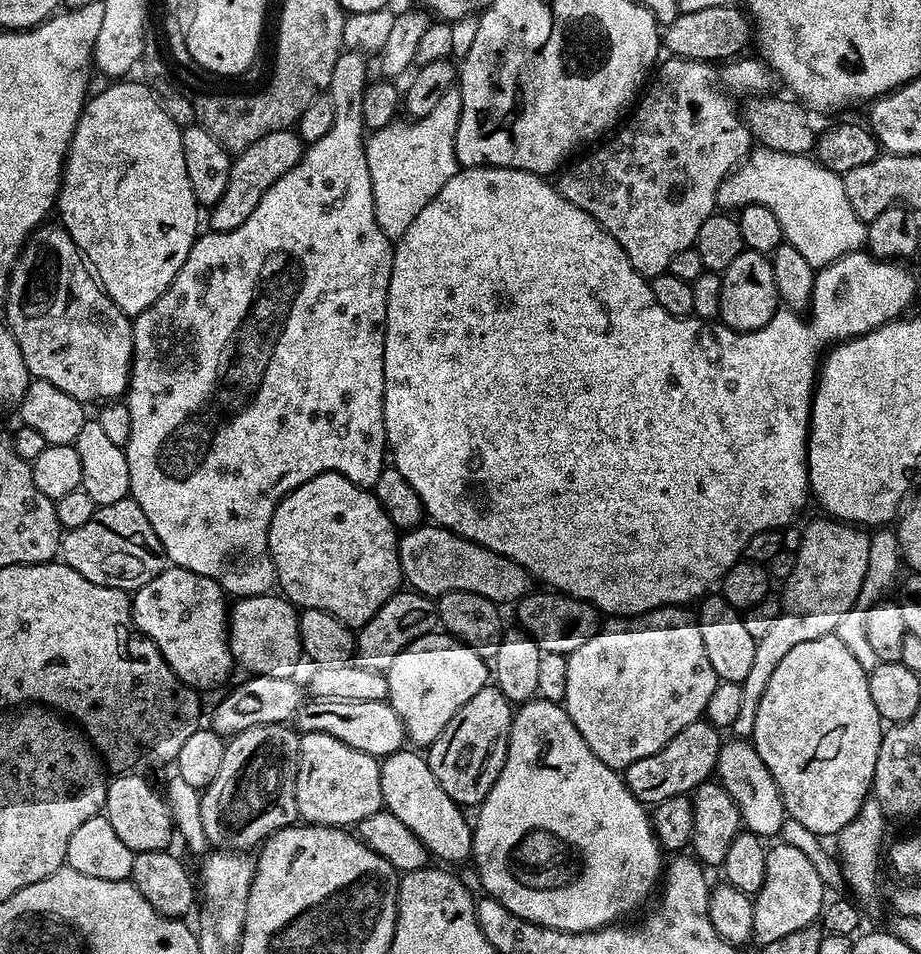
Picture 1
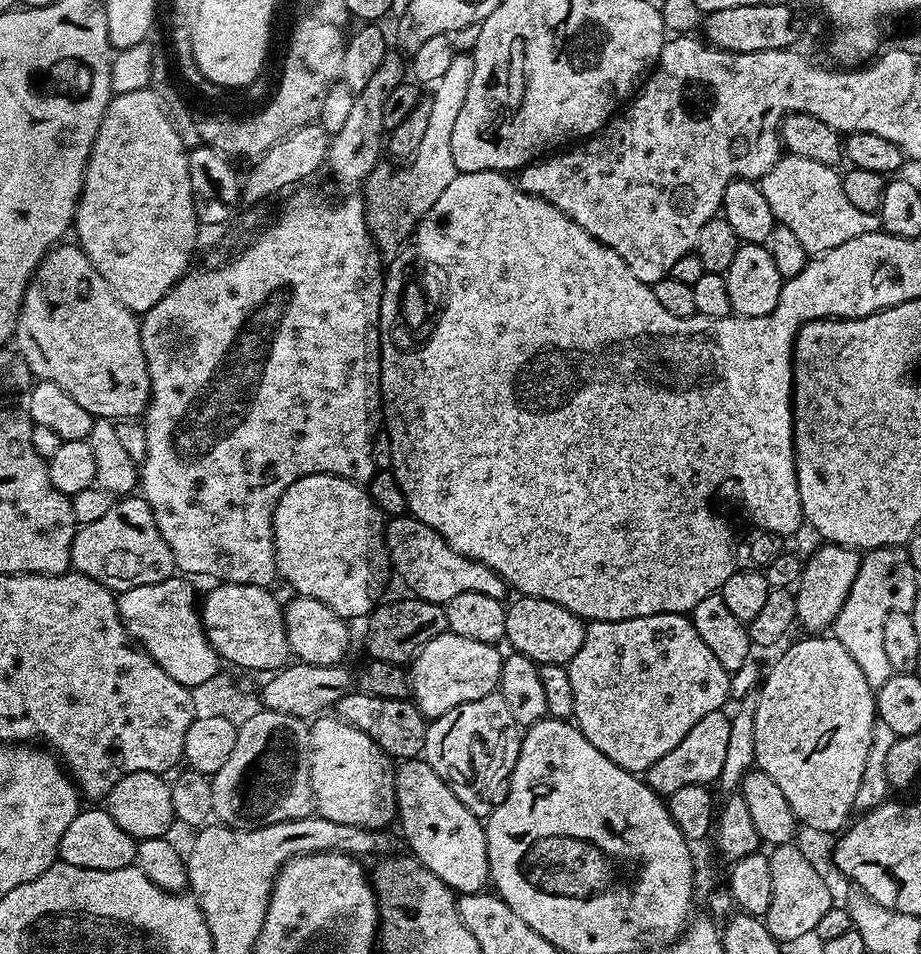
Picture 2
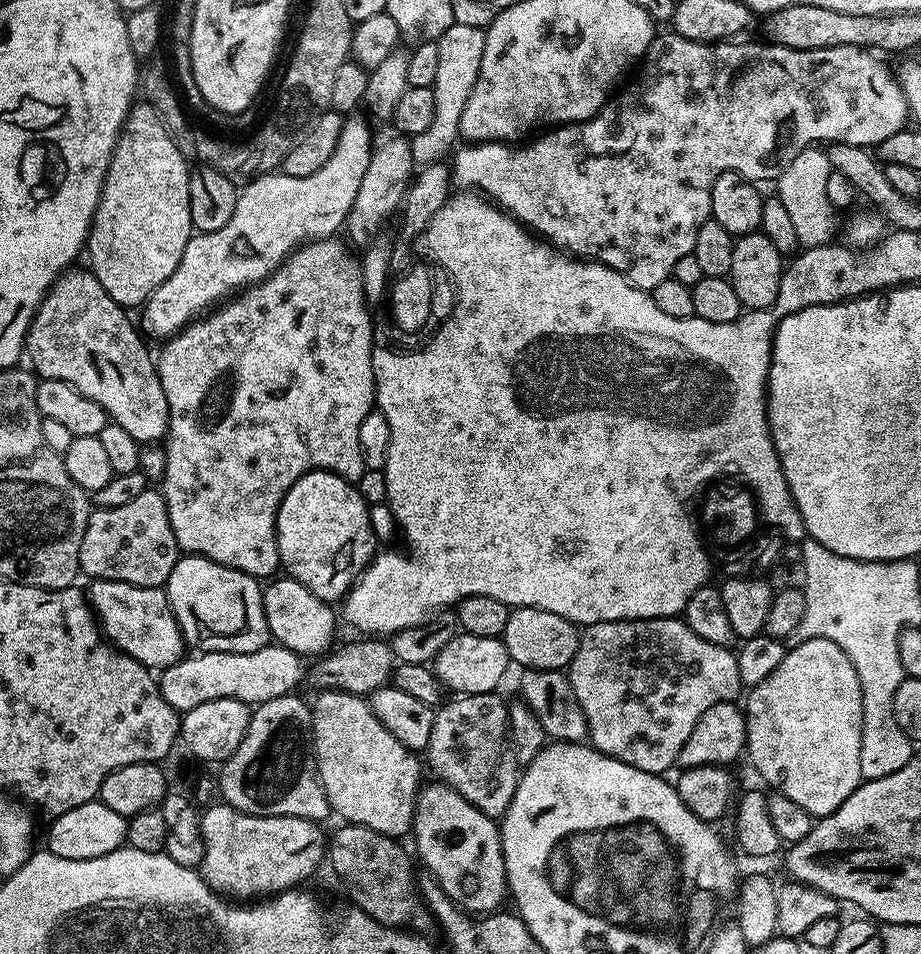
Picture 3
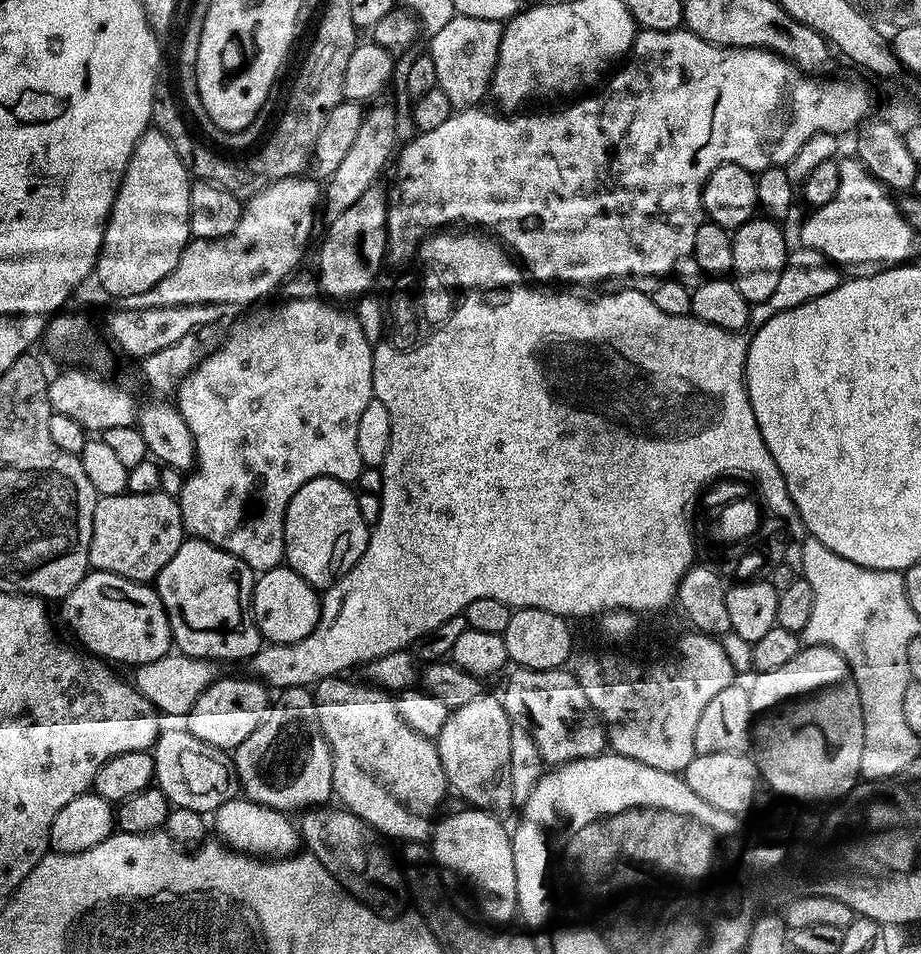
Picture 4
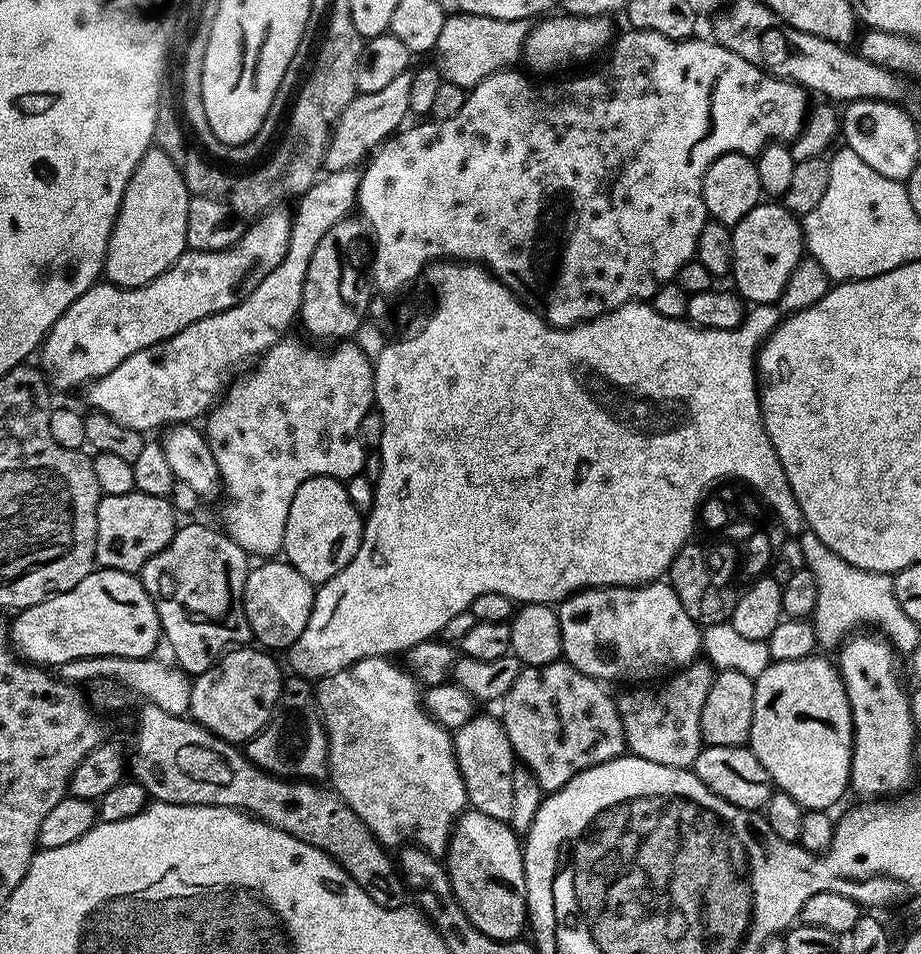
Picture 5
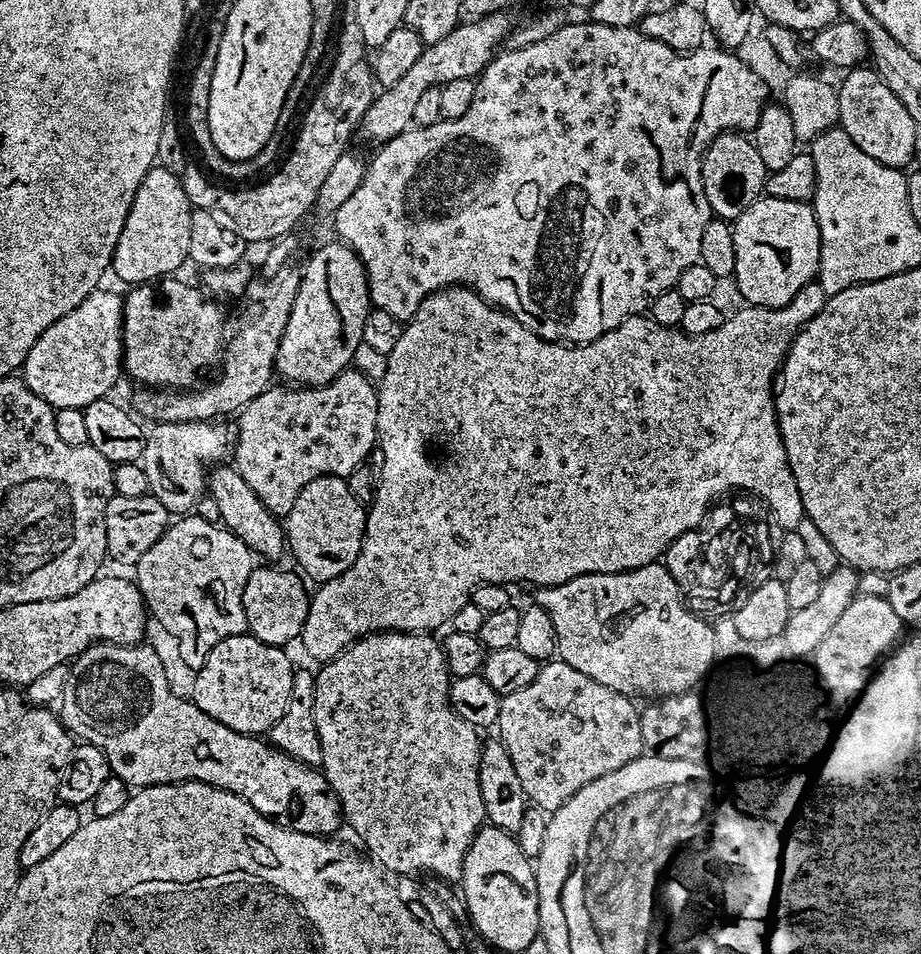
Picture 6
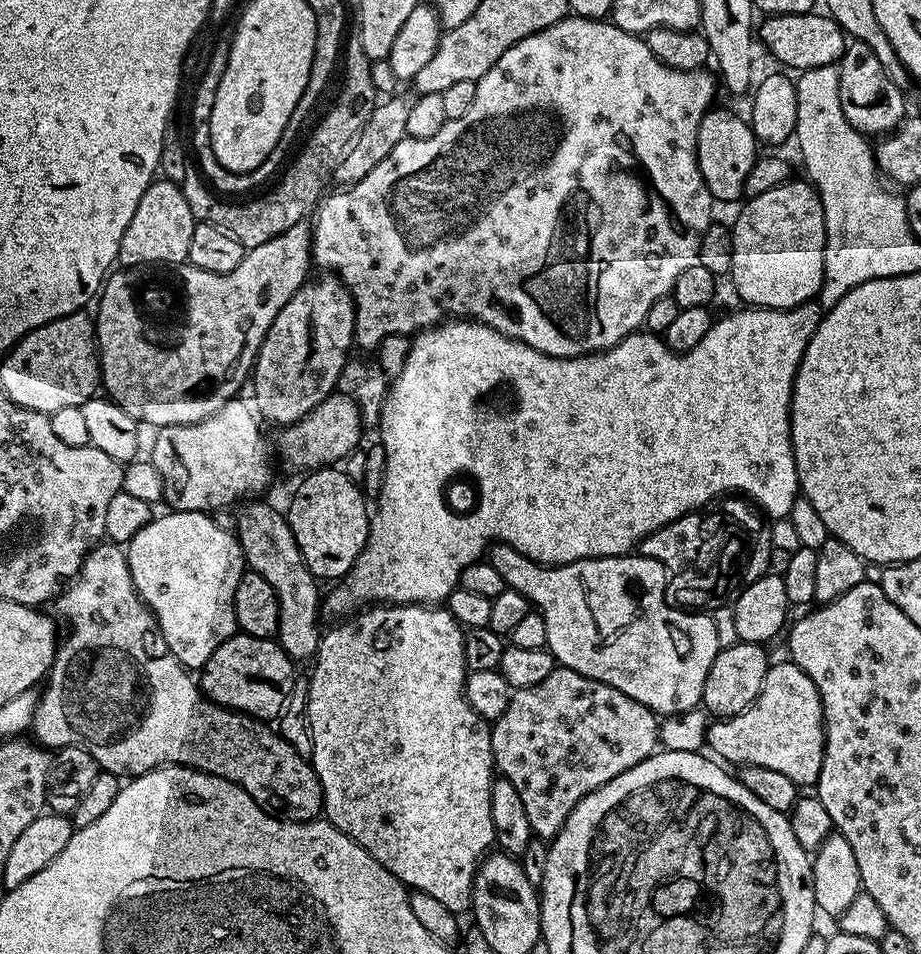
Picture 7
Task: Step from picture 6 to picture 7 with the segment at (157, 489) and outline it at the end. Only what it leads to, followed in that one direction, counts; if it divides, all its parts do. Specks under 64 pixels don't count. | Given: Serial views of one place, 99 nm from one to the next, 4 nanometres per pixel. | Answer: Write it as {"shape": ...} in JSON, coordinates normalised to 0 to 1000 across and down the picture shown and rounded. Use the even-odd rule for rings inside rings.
{"shape":[[[261,418],[246,419],[219,442],[181,444],[168,454],[163,483],[176,503],[177,527],[182,527],[186,536],[246,534],[290,514],[295,503],[295,478],[282,454],[283,441],[276,435],[275,425]]]}

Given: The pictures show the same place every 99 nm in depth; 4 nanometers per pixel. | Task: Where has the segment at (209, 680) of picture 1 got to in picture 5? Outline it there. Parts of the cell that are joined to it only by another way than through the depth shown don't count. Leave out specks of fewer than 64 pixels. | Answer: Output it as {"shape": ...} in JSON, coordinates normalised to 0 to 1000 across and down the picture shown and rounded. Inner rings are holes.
{"shape":[[[105,594],[98,602],[93,602],[93,606],[89,606],[89,610],[80,614],[80,618],[72,618],[47,629],[45,633],[27,637],[21,646],[13,662],[16,682],[27,693],[40,698],[64,698],[77,692],[94,692],[97,688],[131,688],[159,692],[168,684],[165,682],[176,675],[172,639],[156,616],[155,607],[142,600],[123,595]]]}

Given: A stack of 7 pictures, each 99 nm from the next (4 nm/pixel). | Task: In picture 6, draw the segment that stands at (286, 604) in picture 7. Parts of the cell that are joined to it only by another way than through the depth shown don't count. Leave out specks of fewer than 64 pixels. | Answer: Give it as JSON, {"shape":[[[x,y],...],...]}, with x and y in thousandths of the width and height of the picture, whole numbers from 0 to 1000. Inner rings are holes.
{"shape":[[[240,484],[229,492],[224,499],[224,516],[237,528],[238,548],[253,558],[279,584],[288,583],[288,588],[300,589],[311,579],[311,553],[267,506],[267,501],[248,484]]]}

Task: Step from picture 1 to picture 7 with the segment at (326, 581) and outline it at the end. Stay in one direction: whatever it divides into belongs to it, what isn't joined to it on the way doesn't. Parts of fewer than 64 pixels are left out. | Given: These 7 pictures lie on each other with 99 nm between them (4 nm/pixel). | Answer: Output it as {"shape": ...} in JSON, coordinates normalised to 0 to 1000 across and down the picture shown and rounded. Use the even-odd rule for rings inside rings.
{"shape":[[[353,488],[336,494],[334,499],[321,512],[317,520],[317,529],[311,532],[313,550],[319,560],[319,568],[324,568],[324,577],[330,586],[330,592],[334,594],[344,609],[360,608],[368,609],[378,603],[378,599],[384,593],[389,581],[400,567],[400,547],[402,544],[402,532],[395,529],[397,523],[392,508],[384,506],[368,490]]]}

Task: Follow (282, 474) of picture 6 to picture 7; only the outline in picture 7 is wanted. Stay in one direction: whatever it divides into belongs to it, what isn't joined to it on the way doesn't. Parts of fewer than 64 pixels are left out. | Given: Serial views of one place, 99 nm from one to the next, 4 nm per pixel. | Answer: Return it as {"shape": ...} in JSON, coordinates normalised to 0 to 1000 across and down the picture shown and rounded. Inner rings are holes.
{"shape":[[[372,413],[358,414],[324,442],[303,450],[304,478],[315,490],[329,493],[368,487],[392,469],[391,449],[393,441],[387,422]]]}

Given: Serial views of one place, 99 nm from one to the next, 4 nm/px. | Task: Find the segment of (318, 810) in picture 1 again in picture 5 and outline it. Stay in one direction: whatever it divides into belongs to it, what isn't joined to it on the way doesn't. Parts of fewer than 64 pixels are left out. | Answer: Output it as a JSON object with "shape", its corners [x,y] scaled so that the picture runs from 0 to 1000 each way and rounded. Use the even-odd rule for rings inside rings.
{"shape":[[[403,688],[342,718],[343,741],[356,769],[358,822],[414,885],[460,889],[478,899],[486,892],[492,864],[509,846],[506,824],[491,788],[488,764],[461,746],[458,725],[447,705],[426,694],[420,688]]]}

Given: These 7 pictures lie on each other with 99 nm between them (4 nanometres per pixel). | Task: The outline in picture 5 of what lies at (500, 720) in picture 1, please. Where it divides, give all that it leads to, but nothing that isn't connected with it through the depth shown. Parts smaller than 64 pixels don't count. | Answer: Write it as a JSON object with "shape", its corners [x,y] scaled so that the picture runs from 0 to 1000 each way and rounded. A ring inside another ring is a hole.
{"shape":[[[518,748],[510,757],[494,764],[491,788],[495,791],[495,802],[506,824],[509,844],[532,857],[550,862],[558,842],[558,807],[562,803],[562,794],[556,787],[546,759],[537,749]]]}

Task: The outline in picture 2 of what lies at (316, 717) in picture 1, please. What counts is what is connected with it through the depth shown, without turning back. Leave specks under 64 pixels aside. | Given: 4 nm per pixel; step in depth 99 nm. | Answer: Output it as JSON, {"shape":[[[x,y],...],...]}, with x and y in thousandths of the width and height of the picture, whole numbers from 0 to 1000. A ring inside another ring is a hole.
{"shape":[[[381,723],[366,735],[363,746],[380,761],[402,769],[402,774],[410,778],[410,782],[419,791],[431,798],[453,796],[460,787],[460,775],[466,756],[446,733],[425,734],[423,732],[410,732],[406,727],[397,727],[390,723]]]}

